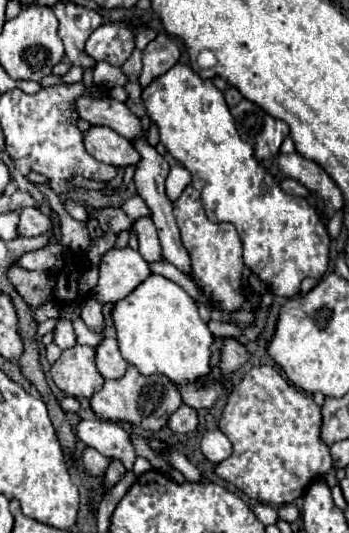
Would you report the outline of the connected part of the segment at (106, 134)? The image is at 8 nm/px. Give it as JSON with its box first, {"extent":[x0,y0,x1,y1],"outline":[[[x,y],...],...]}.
{"extent":[85,126,141,168],"outline":[[[93,126],[89,132],[85,132],[85,148],[97,160],[117,168],[137,166],[141,162],[141,154],[135,150],[135,146],[111,128]]]}

